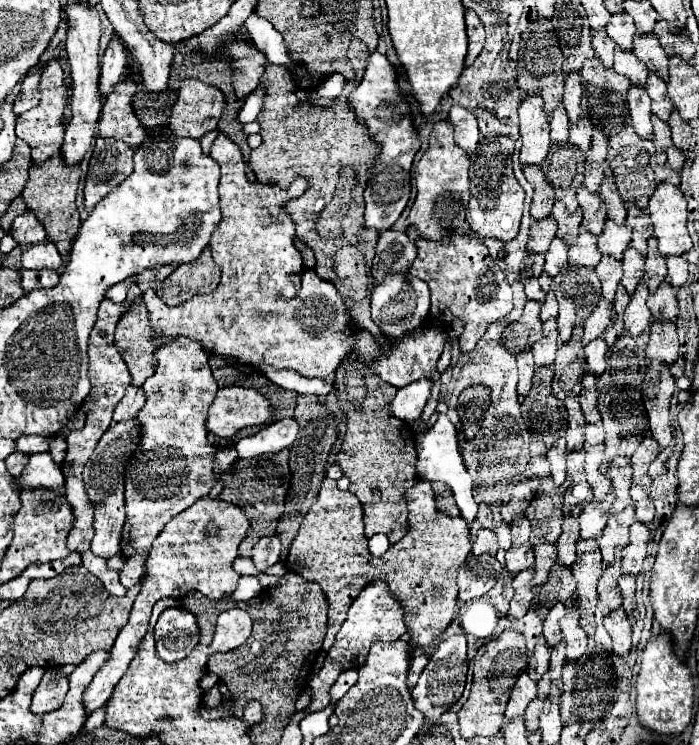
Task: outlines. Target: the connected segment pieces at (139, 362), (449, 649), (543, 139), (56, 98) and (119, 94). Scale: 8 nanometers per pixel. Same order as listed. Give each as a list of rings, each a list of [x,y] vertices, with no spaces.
[[[137,296],[115,328],[115,346],[131,372],[133,386],[141,386],[153,374],[153,336],[143,296]]]
[[[459,634],[439,642],[433,656],[429,658],[429,664],[421,672],[417,686],[411,690],[415,708],[425,716],[425,720],[435,724],[441,718],[441,714],[445,714],[461,698],[465,688],[465,676],[467,676],[467,638]]]
[[[529,96],[519,104],[519,136],[523,142],[519,152],[521,164],[541,164],[549,152],[551,142],[541,96]]]
[[[49,60],[43,66],[41,72],[41,80],[39,80],[39,94],[41,100],[35,108],[31,108],[29,112],[23,112],[17,118],[17,138],[25,140],[31,146],[31,158],[35,164],[43,164],[45,160],[49,160],[51,156],[55,156],[61,150],[61,140],[63,140],[63,112],[69,100],[67,94],[67,86],[65,86],[65,72],[61,66],[61,60]]]
[[[125,72],[125,78],[113,86],[113,92],[107,94],[99,120],[97,130],[103,138],[117,138],[131,148],[143,144],[149,136],[147,128],[135,116],[131,108],[131,98],[137,92],[137,82],[133,72]]]

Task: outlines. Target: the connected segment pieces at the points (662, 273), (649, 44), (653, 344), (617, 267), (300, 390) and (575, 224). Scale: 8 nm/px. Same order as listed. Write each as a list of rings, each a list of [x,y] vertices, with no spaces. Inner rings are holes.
[[[649,238],[649,252],[645,256],[645,272],[643,272],[643,282],[649,288],[649,294],[657,290],[657,286],[665,280],[667,268],[665,268],[665,258],[657,252],[657,238]]]
[[[635,36],[633,40],[633,54],[647,66],[649,72],[657,74],[661,80],[669,80],[667,76],[667,54],[663,52],[663,48],[659,46],[655,36]]]
[[[667,320],[653,322],[645,356],[657,358],[657,360],[669,360],[669,364],[671,364],[677,358],[677,354],[679,354],[679,342],[677,342],[675,324],[667,322]]]
[[[601,258],[601,262],[595,266],[595,274],[599,276],[601,286],[603,286],[603,298],[605,298],[607,302],[613,302],[615,290],[617,290],[617,286],[619,286],[621,276],[623,276],[621,262],[619,262],[619,260]]]
[[[263,366],[263,372],[277,386],[298,394],[314,394],[325,397],[333,390],[333,383],[323,382],[321,378],[303,378],[293,370],[273,370],[273,368]]]
[[[555,202],[551,216],[555,218],[559,230],[557,230],[557,238],[561,238],[565,244],[573,244],[577,240],[579,234],[579,226],[581,226],[581,212],[577,210],[575,214],[567,214],[565,206],[561,202]]]

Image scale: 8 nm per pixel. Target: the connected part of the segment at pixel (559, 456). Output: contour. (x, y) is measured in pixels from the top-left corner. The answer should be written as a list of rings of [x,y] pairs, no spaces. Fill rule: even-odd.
[[[559,440],[551,452],[547,454],[547,460],[551,464],[551,478],[555,486],[561,486],[565,482],[565,440]]]

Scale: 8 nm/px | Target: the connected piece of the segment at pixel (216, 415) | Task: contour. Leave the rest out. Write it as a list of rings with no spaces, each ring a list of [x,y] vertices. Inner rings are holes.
[[[239,386],[221,388],[209,408],[207,430],[215,436],[235,436],[245,426],[259,426],[271,420],[269,402],[257,392]]]

